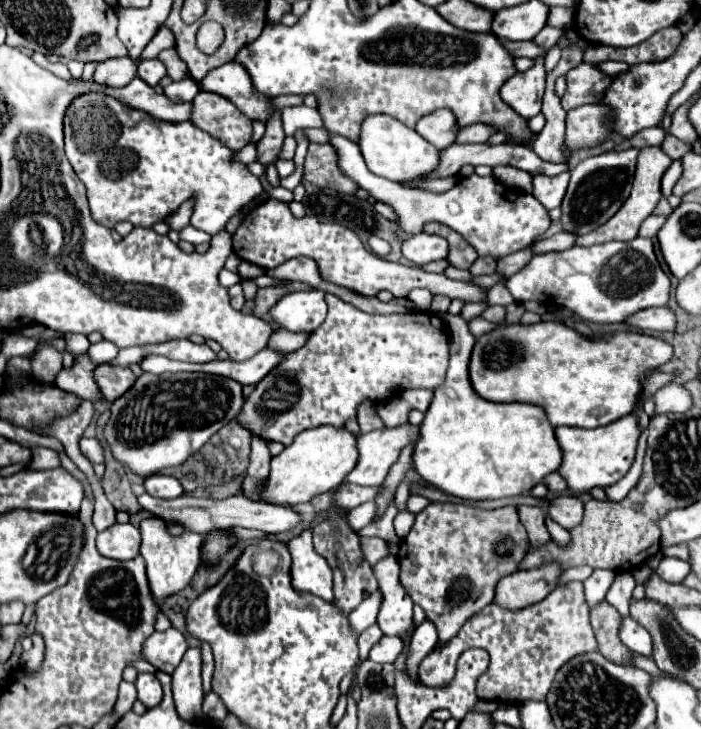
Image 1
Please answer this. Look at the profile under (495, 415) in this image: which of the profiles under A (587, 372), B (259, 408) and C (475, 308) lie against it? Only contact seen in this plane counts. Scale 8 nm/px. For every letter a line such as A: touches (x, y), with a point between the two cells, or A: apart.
A: touches (502, 402)
B: touches (448, 352)
C: touches (463, 318)

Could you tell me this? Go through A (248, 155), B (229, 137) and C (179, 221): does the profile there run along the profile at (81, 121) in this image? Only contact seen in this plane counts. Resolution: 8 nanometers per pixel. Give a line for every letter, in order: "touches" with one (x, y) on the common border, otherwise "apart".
A: touches (236, 161)
B: touches (210, 135)
C: touches (182, 204)

